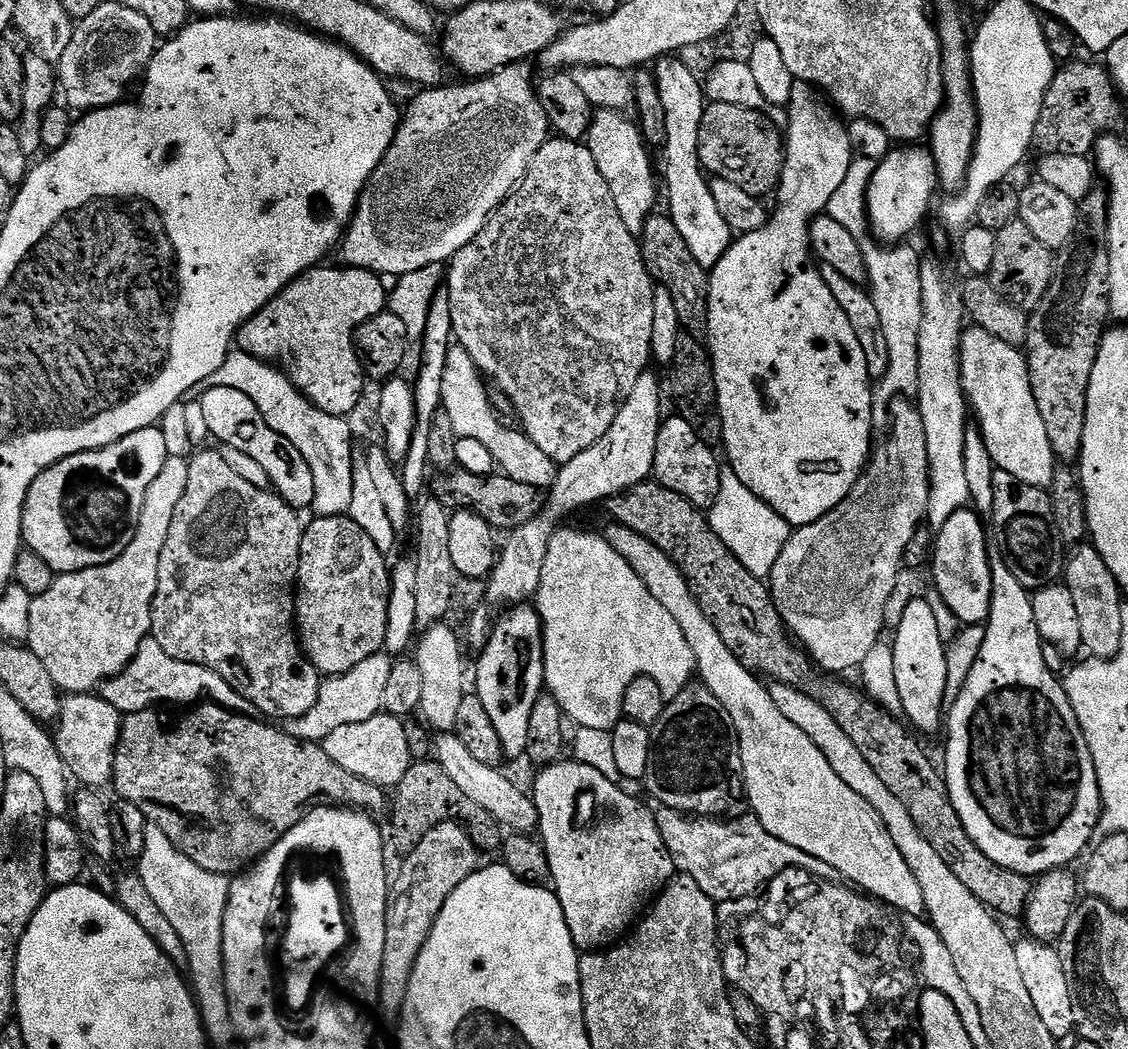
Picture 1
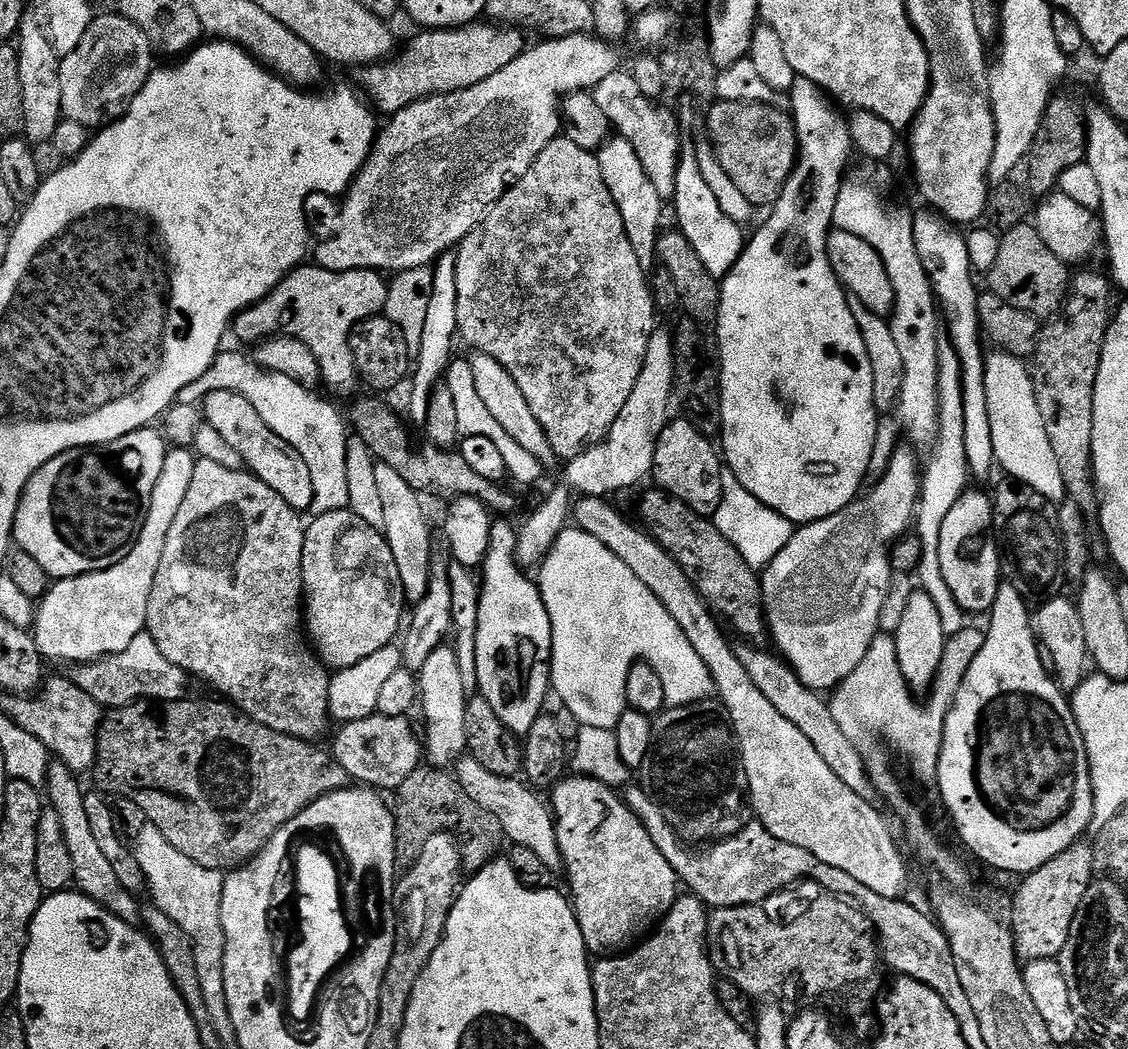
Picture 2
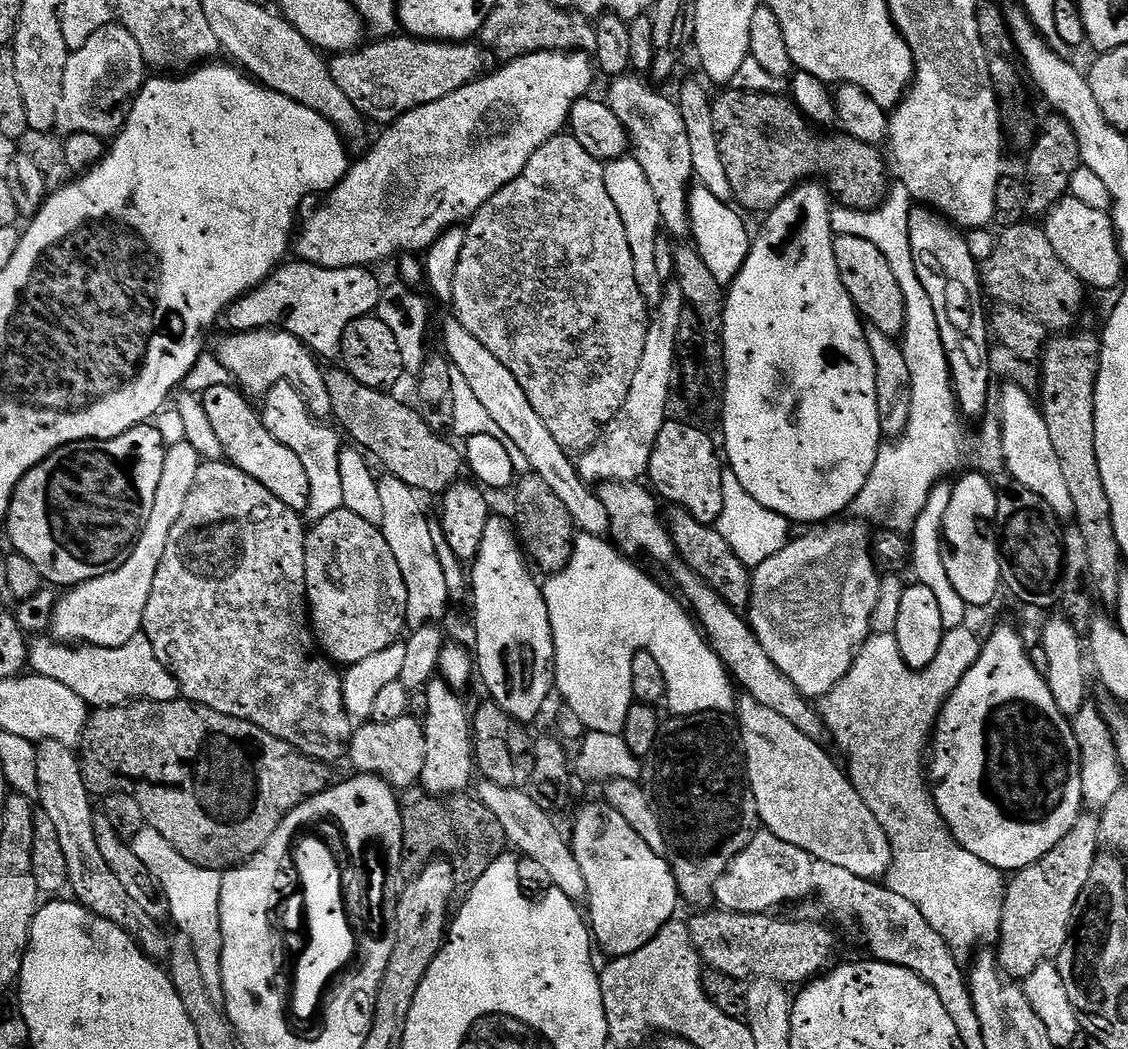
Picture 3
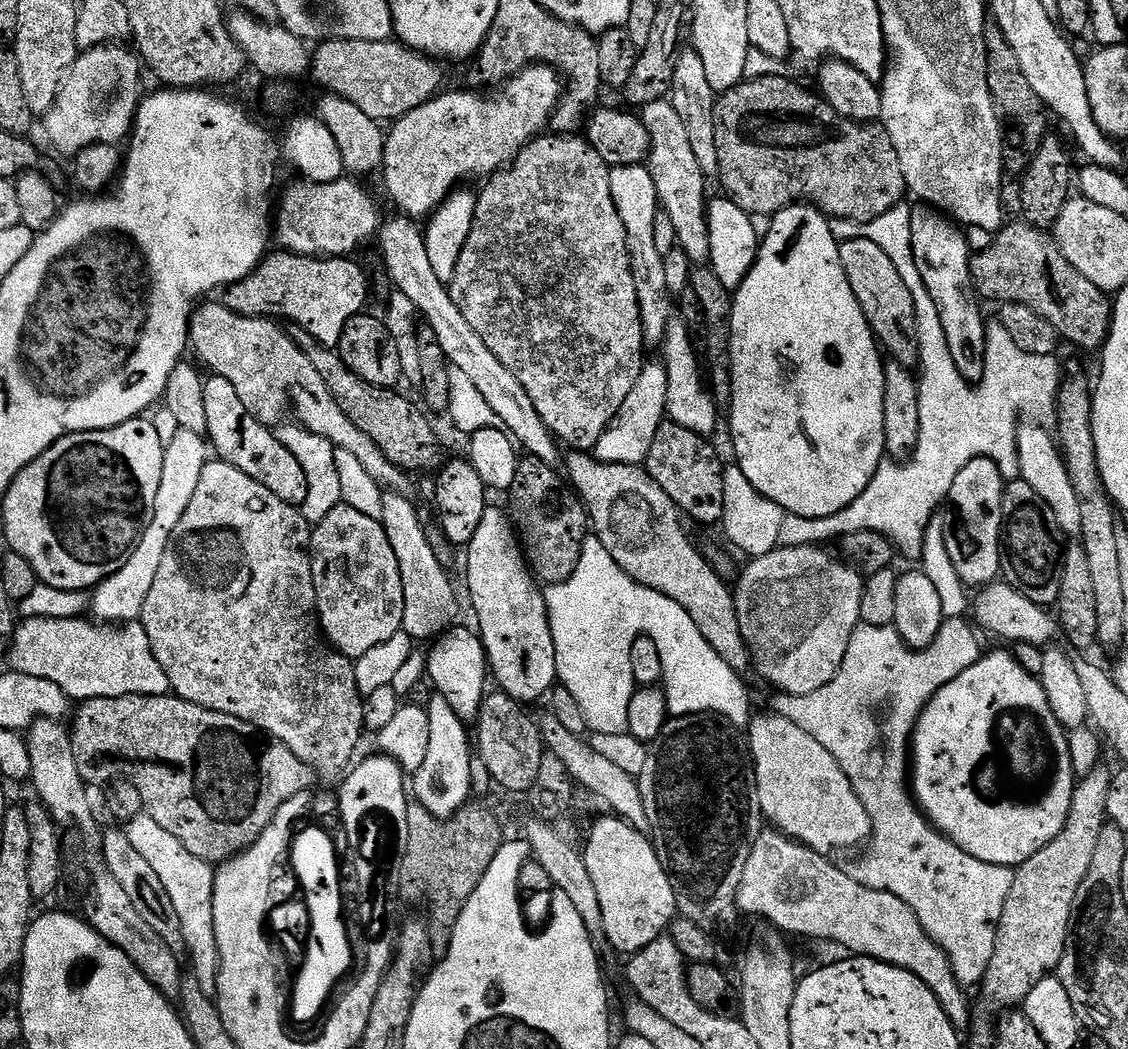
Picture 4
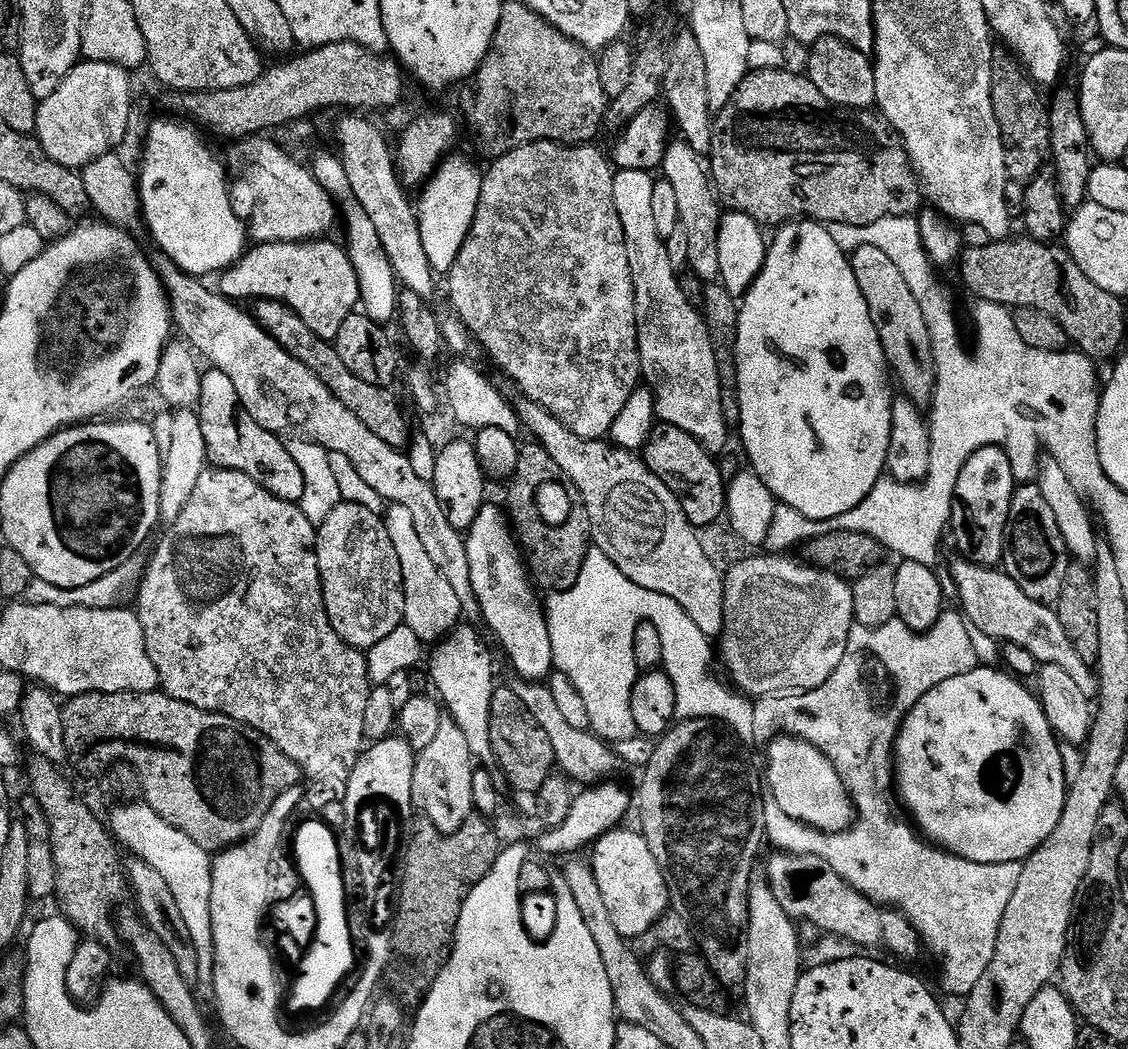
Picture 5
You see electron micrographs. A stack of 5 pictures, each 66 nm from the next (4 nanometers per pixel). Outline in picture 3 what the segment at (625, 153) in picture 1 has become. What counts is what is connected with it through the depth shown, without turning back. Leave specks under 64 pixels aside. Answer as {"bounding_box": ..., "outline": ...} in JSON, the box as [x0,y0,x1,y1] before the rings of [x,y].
{"bounding_box":[604,156,662,305],"outline":[[[631,156],[620,160],[609,160],[604,164],[606,190],[610,198],[614,198],[614,206],[618,206],[618,214],[622,214],[622,226],[626,226],[626,242],[630,242],[630,254],[634,258],[634,278],[638,282],[638,290],[644,295],[649,305],[660,303],[662,283],[655,273],[654,244],[662,235],[658,198],[654,198],[654,189],[646,178],[642,166]]]}

